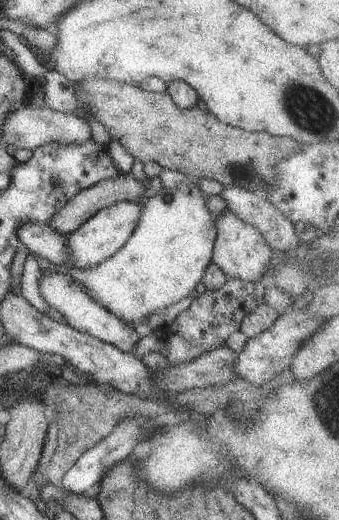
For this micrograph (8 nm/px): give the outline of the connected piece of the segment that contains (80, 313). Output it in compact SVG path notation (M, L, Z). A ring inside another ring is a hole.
M41 271L37 287L40 296L45 300L49 308L58 311L66 320L65 324L73 330L87 333L89 336L110 343L118 350L124 350L127 353L130 353L132 347L138 342L139 339L133 330L133 326L128 327L122 319L108 312L95 300L92 300L70 275L56 271Z

